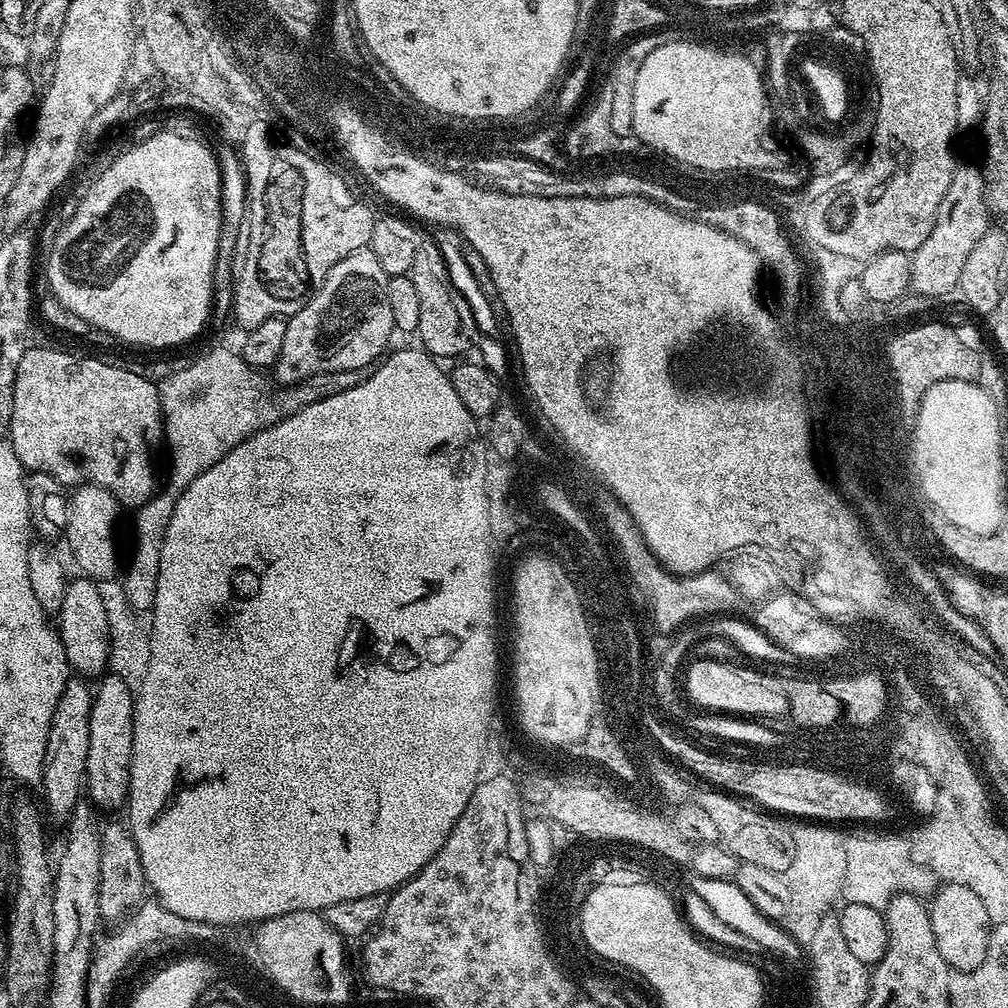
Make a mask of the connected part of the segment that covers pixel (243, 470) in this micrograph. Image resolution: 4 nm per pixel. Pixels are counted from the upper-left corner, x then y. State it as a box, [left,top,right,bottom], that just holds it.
[126,347,502,920]

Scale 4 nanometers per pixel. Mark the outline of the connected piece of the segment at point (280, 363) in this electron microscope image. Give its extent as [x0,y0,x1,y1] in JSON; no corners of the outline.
[274,250,394,385]

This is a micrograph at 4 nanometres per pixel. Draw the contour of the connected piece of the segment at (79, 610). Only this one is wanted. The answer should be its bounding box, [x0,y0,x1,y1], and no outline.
[58,579,109,678]

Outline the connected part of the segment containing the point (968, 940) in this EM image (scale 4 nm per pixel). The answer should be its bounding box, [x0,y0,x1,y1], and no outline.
[930,884,990,972]

